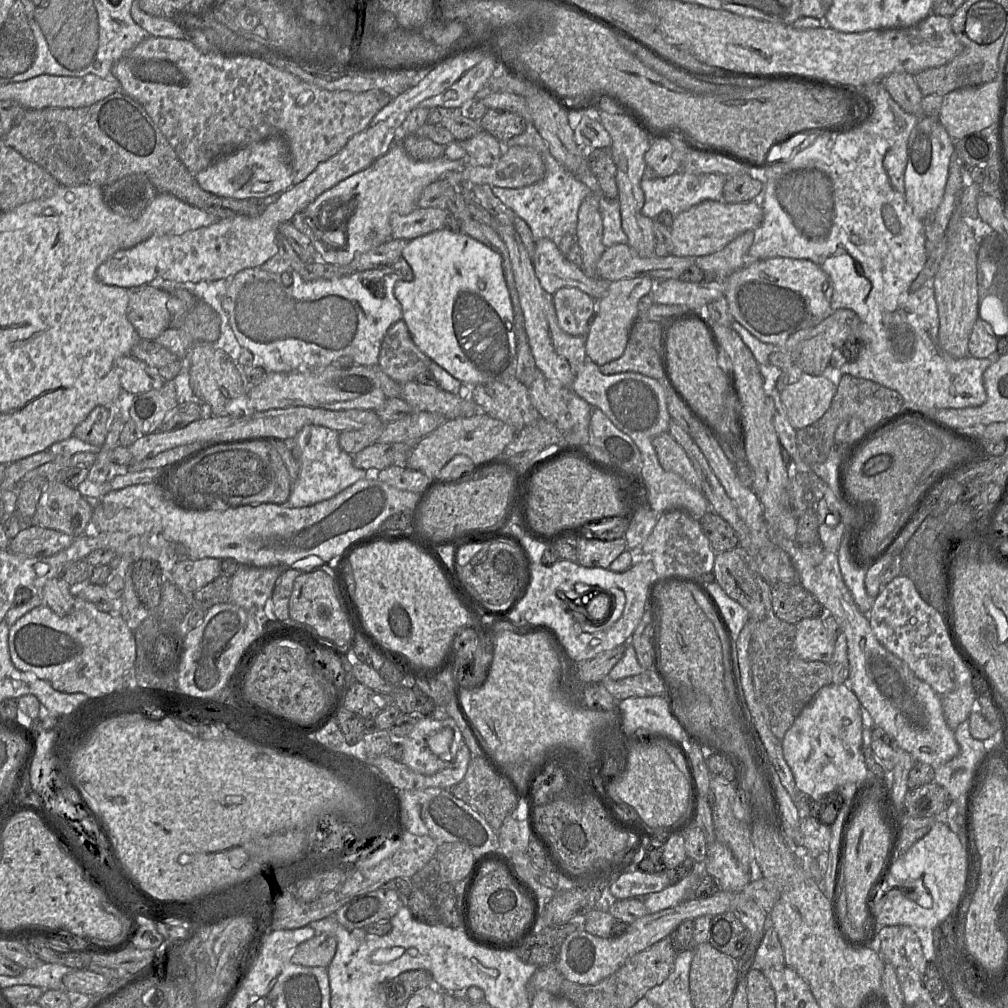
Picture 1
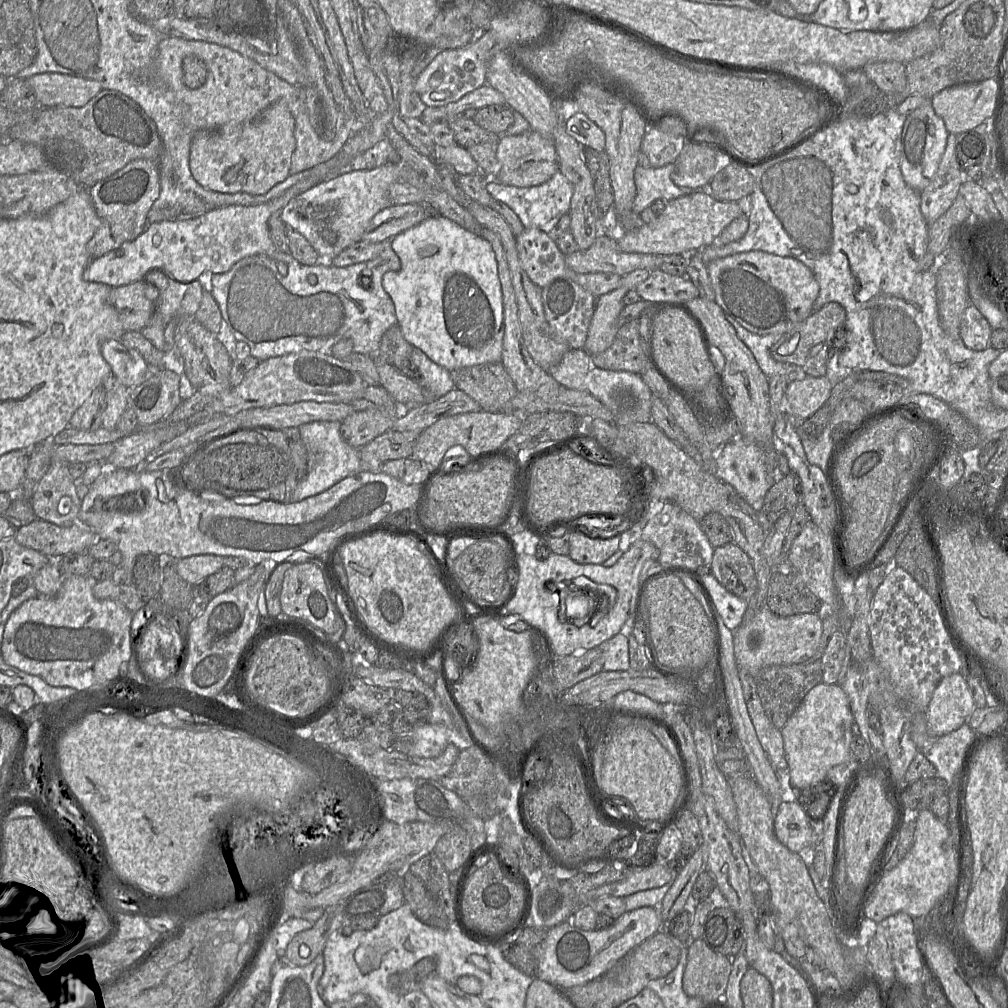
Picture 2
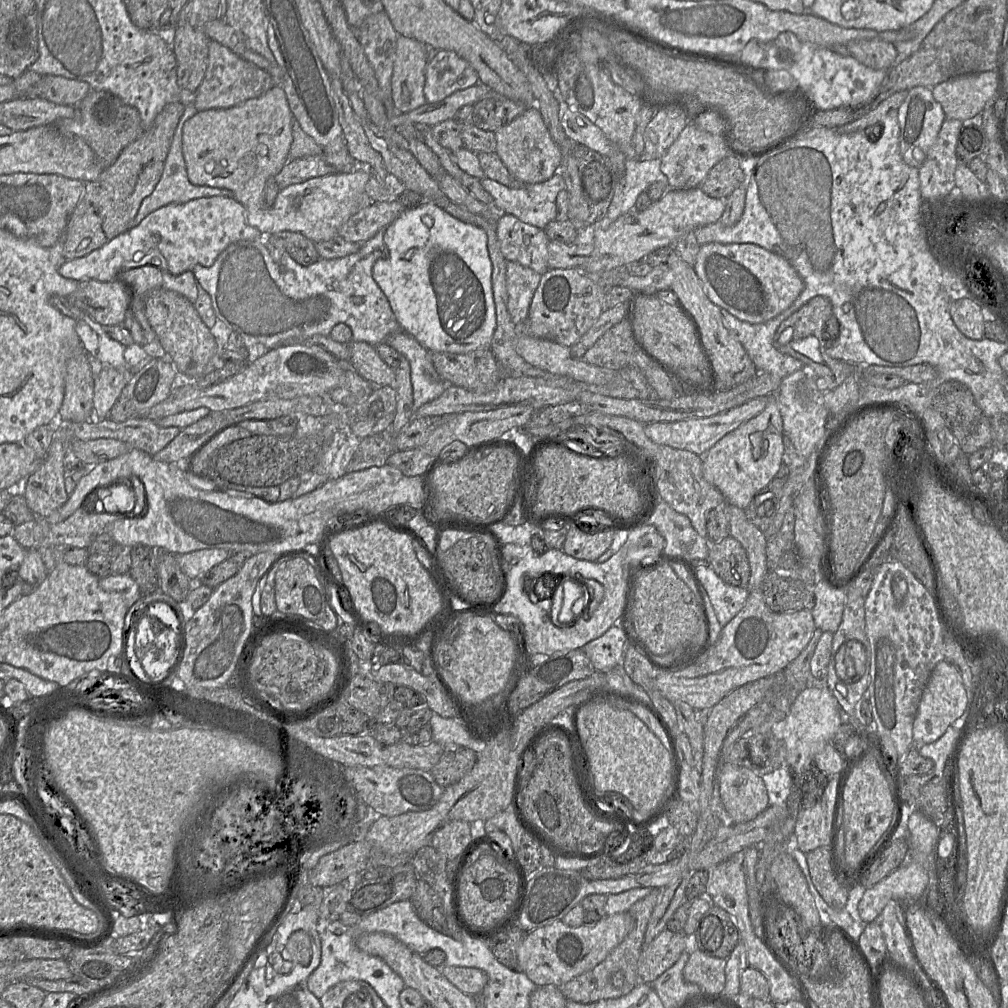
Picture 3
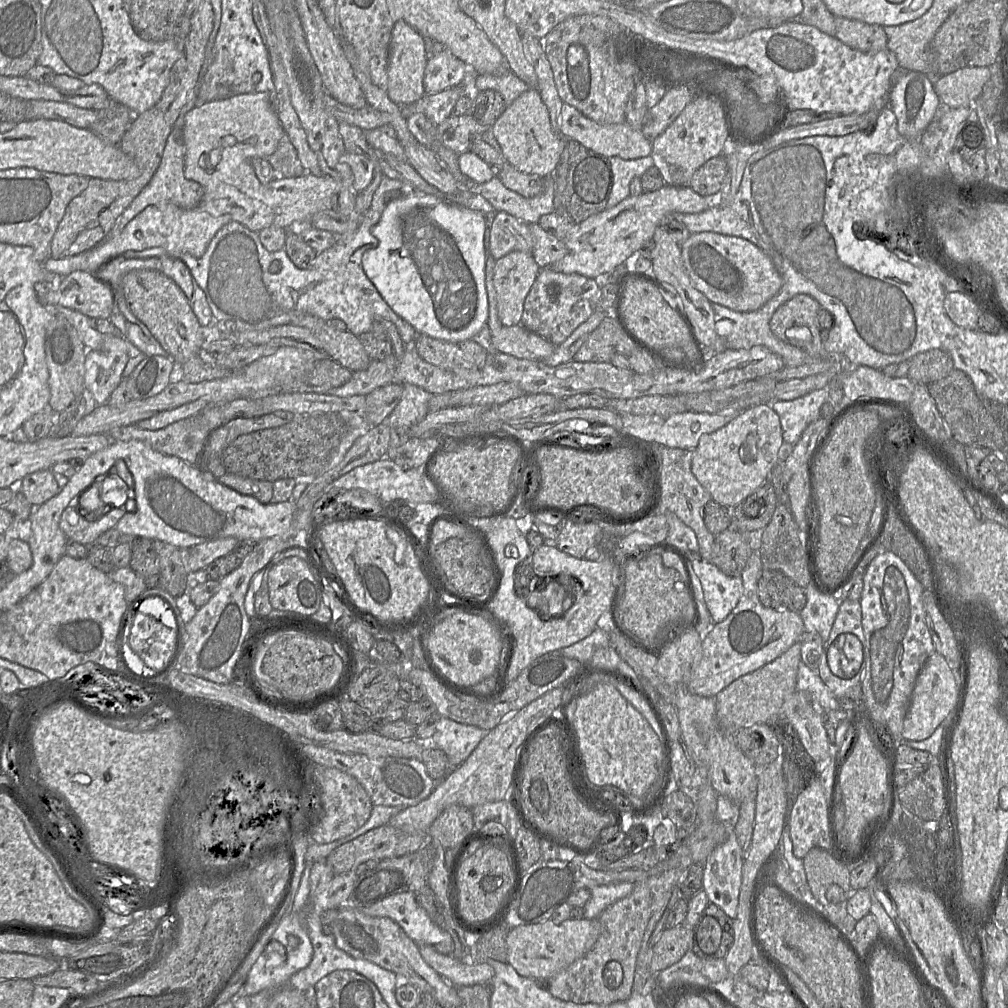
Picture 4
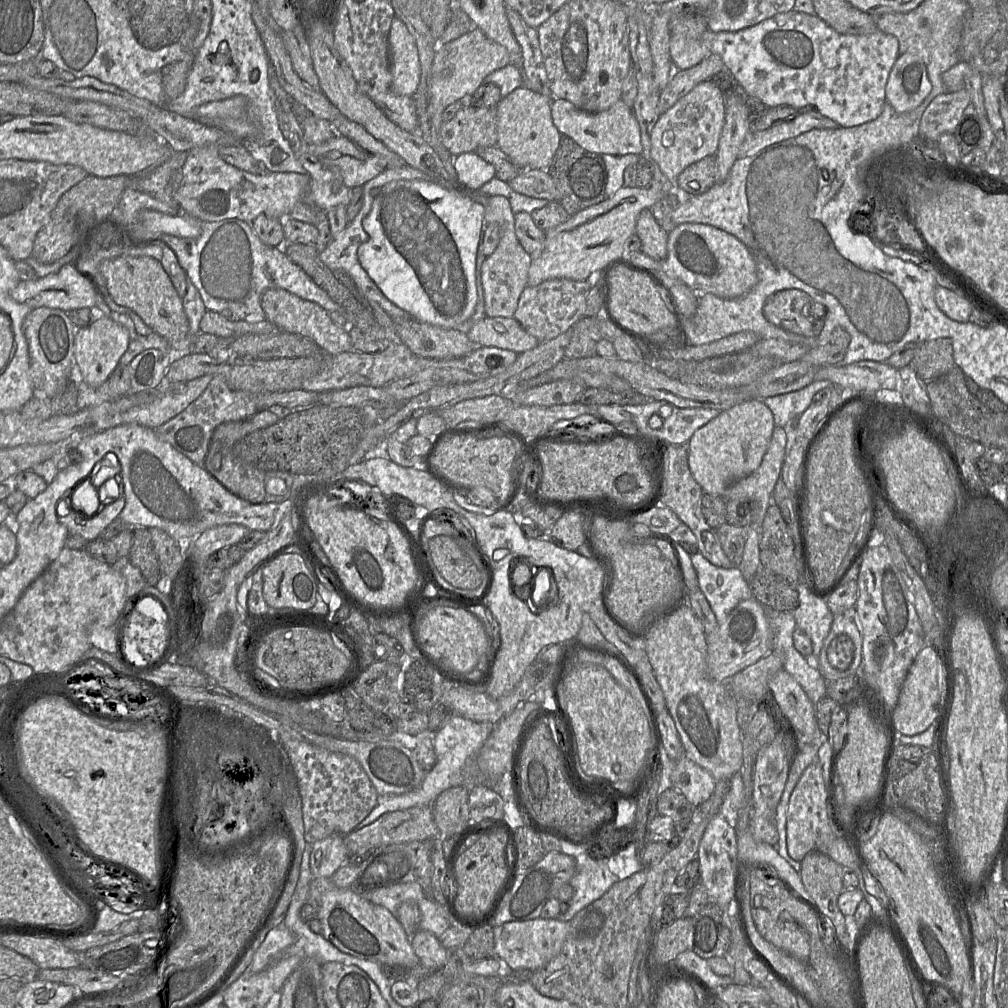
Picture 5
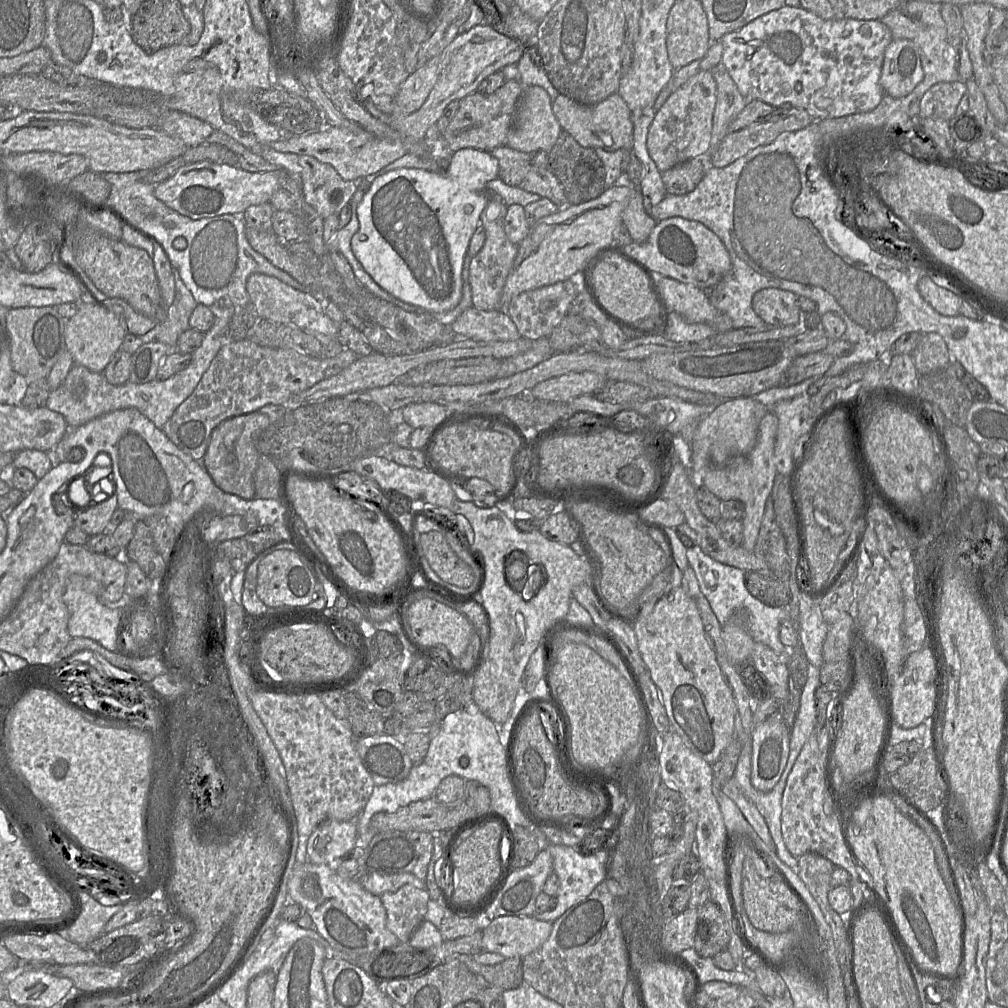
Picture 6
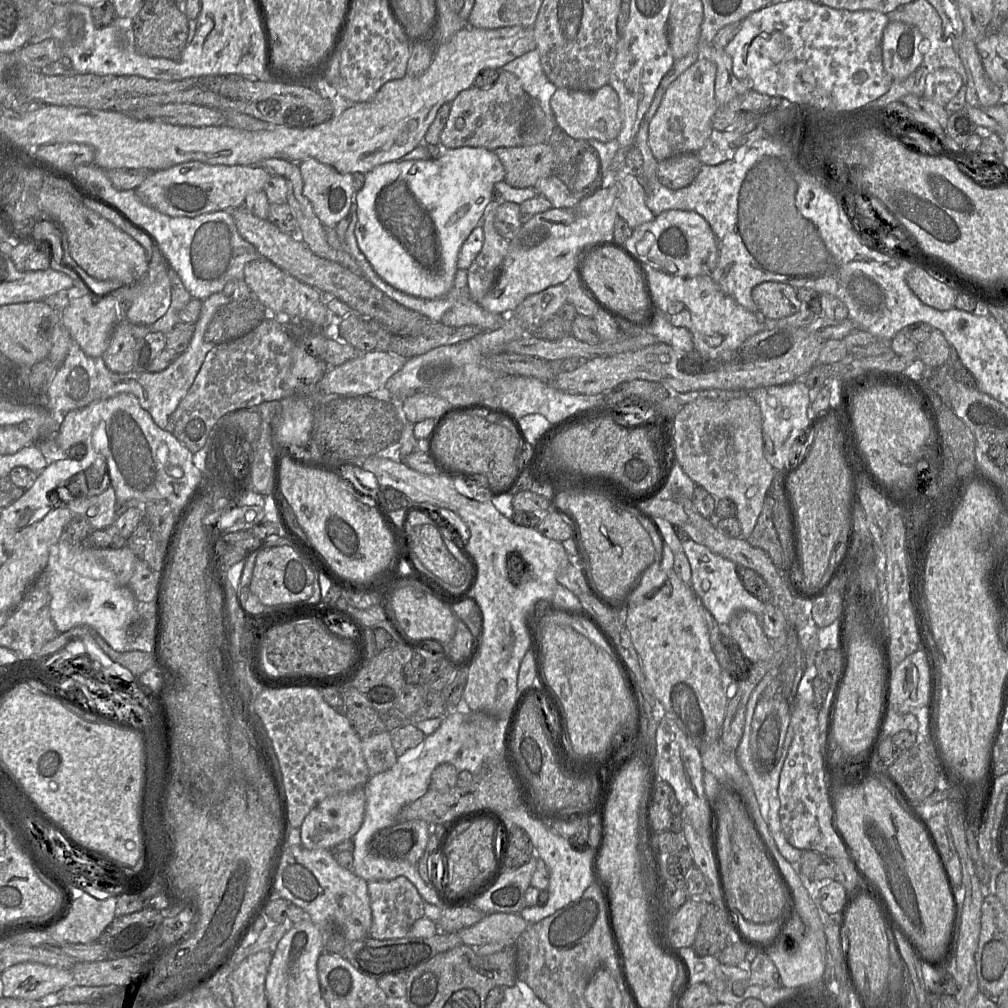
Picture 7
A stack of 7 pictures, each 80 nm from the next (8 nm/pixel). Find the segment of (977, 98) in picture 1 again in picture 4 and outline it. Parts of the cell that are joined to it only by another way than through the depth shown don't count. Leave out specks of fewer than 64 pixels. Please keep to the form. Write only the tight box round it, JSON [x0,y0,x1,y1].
[934,67,990,109]

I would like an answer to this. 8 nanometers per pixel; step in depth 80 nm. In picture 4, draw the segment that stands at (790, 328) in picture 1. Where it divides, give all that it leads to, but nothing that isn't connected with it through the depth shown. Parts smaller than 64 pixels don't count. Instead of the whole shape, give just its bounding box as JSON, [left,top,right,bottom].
[680,232,782,312]

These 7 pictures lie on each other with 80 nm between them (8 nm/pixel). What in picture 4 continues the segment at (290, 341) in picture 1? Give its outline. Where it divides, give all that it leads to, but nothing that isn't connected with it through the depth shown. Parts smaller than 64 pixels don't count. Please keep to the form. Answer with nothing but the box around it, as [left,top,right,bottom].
[181,176,418,343]

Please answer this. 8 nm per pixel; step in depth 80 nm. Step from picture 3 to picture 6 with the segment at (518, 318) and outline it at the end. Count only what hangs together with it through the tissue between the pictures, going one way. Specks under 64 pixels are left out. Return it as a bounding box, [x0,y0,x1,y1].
[468,193,517,311]

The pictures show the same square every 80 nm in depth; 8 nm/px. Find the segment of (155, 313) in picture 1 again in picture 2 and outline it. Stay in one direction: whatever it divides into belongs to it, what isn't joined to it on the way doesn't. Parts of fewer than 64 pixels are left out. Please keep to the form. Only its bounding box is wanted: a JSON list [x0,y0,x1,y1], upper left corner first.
[110,280,158,332]

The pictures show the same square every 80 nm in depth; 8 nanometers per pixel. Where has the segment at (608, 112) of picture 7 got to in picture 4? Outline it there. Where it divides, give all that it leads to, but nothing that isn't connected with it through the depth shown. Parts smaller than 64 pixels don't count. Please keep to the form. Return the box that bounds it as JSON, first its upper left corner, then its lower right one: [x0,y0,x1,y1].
[559,103,652,158]

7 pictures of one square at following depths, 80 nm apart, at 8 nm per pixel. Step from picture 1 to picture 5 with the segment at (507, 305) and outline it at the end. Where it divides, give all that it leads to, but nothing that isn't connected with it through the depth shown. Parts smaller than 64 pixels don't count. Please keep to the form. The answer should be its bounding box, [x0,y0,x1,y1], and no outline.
[357,180,485,329]

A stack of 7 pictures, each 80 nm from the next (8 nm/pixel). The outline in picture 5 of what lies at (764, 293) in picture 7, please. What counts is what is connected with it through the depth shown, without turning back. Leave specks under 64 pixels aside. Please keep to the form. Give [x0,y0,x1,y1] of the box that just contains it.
[763,289,815,337]

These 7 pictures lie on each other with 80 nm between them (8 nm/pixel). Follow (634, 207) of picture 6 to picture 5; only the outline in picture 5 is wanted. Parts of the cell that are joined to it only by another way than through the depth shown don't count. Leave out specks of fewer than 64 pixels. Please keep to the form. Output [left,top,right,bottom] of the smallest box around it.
[635,209,668,261]

